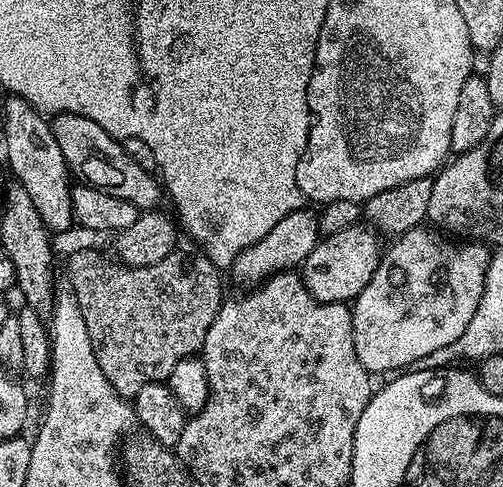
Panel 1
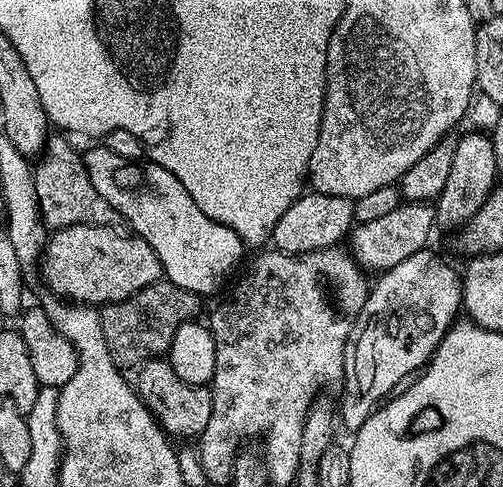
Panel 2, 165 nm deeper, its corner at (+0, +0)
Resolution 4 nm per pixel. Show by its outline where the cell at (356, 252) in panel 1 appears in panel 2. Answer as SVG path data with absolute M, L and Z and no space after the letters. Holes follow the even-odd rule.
M402 202L390 214L377 218L374 222L356 224L350 233L352 248L350 255L361 268L369 273L389 272L398 262L406 262L410 254L418 254L429 247L432 227L437 227L435 207L428 202ZM372 271L372 272L371 272Z

